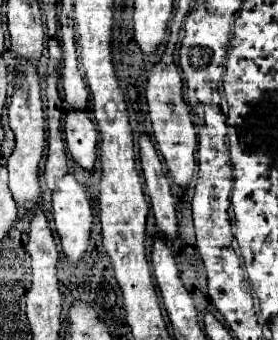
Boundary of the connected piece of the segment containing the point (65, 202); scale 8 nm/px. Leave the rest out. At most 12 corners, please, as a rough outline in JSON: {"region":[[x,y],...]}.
{"region":[[71,173],[55,181],[53,219],[63,253],[79,263],[93,211]]}

